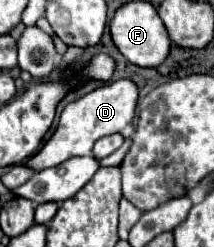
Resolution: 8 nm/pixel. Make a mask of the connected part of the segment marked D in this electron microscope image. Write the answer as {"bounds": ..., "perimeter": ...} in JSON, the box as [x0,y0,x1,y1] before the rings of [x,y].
{"bounds":[26,79,140,171],"perimeter":[[[118,79],[114,83],[106,83],[98,89],[94,89],[92,93],[80,97],[74,103],[68,103],[60,115],[58,127],[54,131],[54,135],[46,141],[46,145],[26,163],[36,169],[42,171],[46,167],[56,167],[62,161],[76,157],[76,155],[90,155],[94,143],[100,137],[112,135],[122,131],[126,125],[130,125],[136,119],[136,107],[138,107],[138,97],[140,97],[140,87],[132,81],[132,79]]]}

